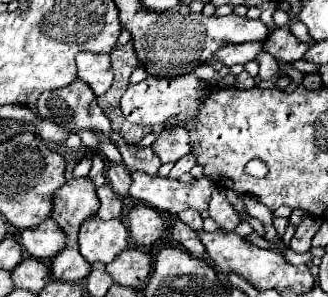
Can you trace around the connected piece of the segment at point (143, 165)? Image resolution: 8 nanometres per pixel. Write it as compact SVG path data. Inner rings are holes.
M111 131L111 141L113 145L119 149L121 157L123 157L123 163L127 165L127 169L133 173L133 171L143 171L143 173L149 173L149 175L157 175L157 169L161 165L159 157L153 153L151 147L143 147L139 149L137 145L129 145L121 133L117 131Z

